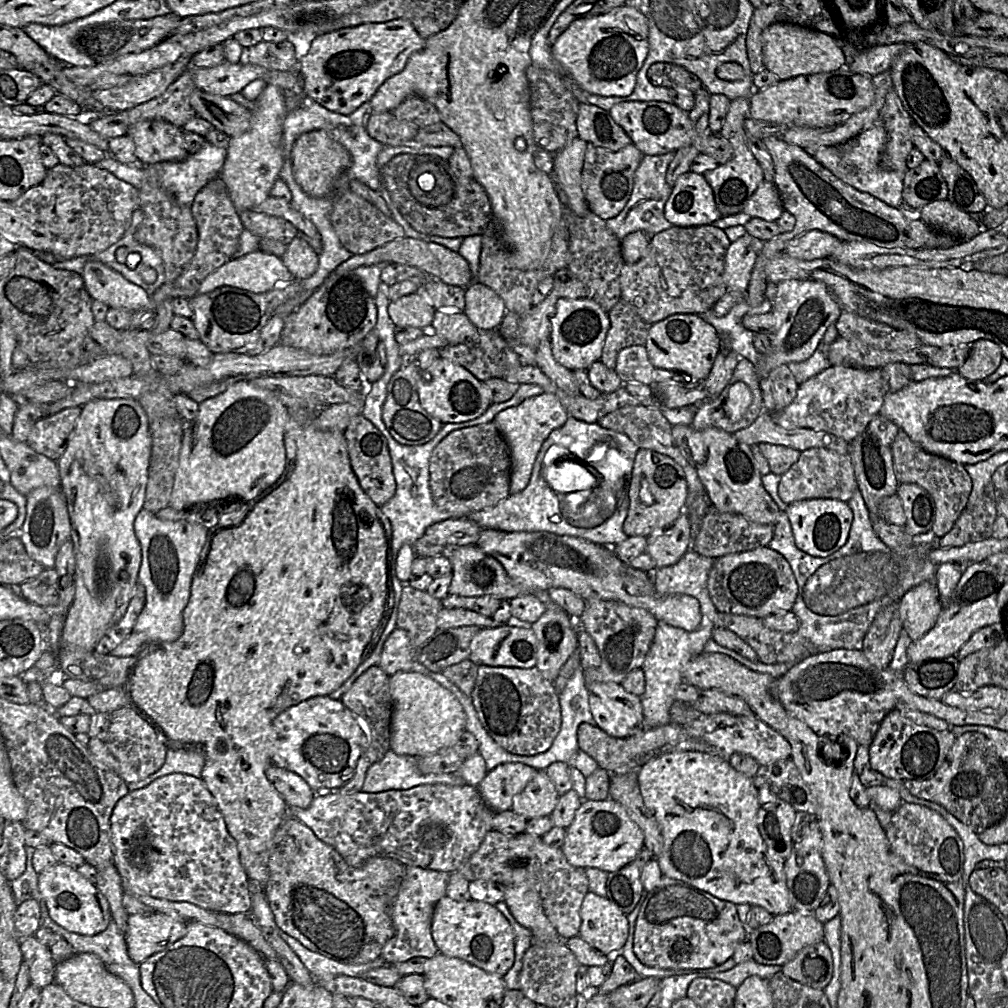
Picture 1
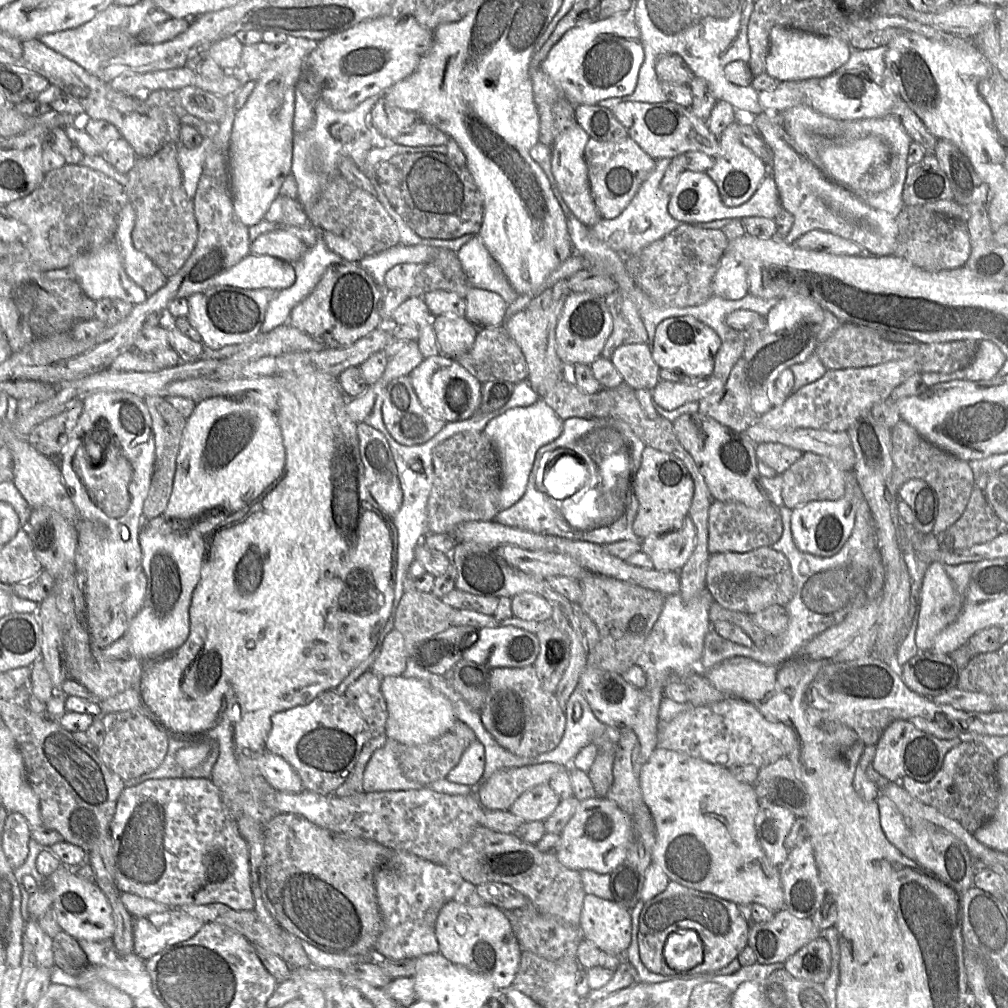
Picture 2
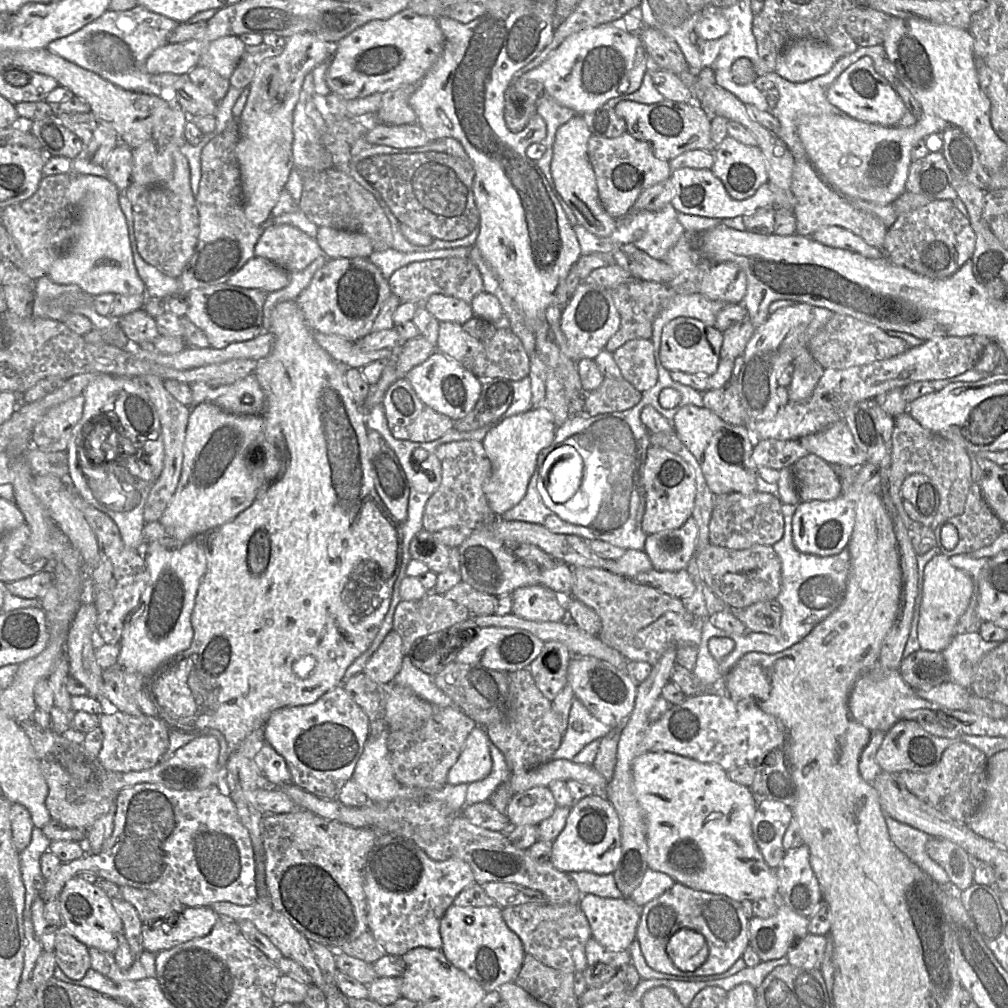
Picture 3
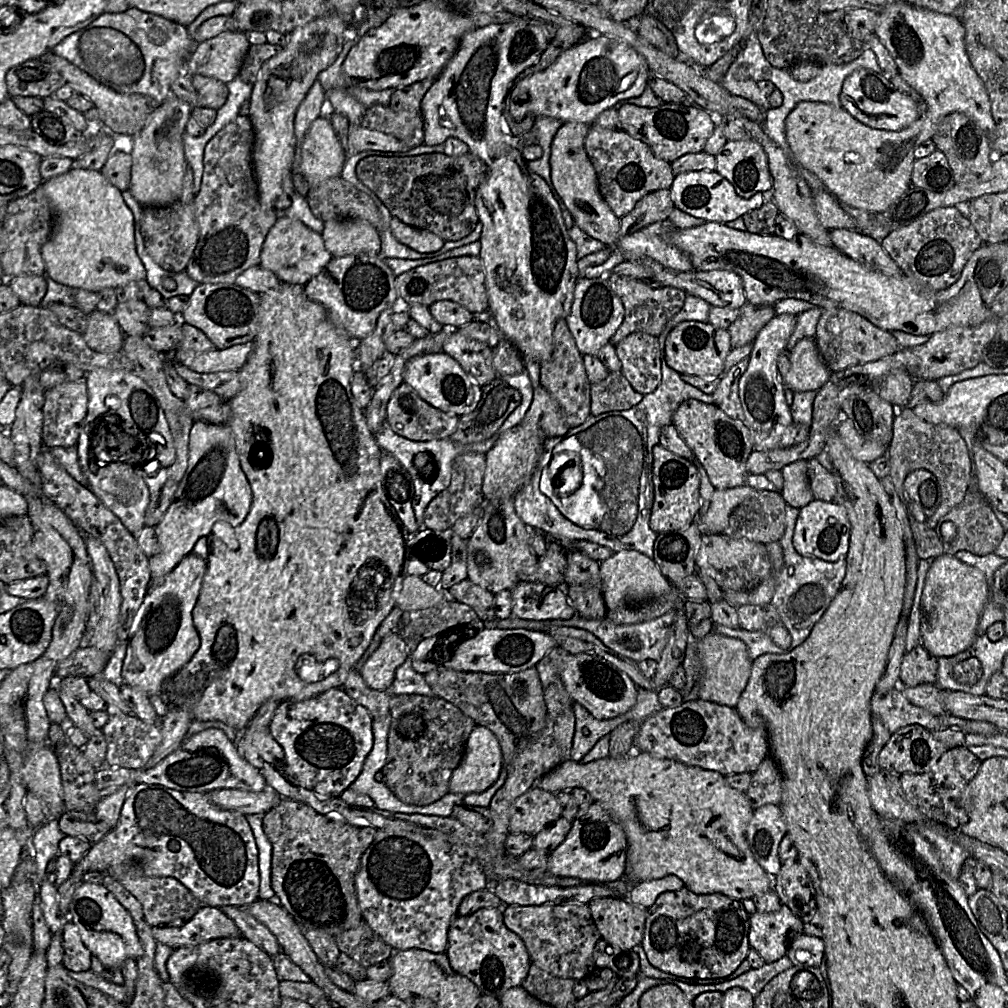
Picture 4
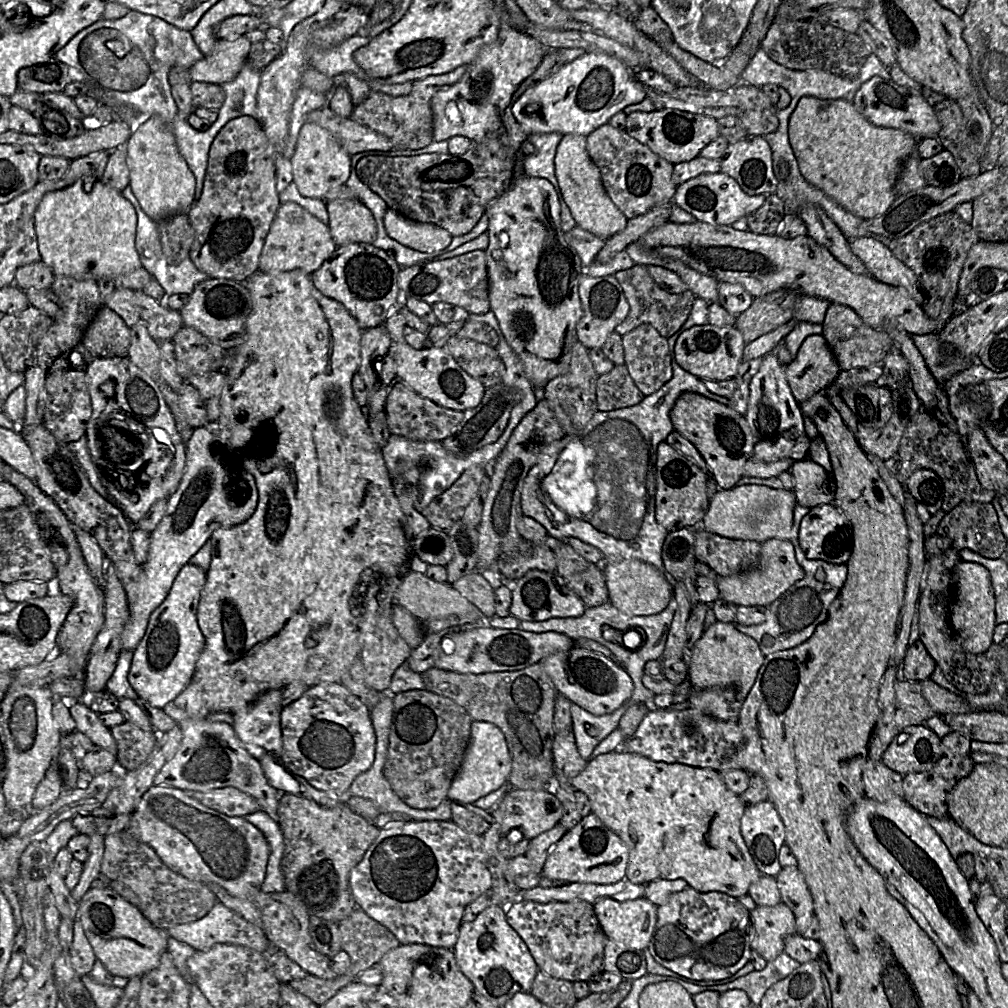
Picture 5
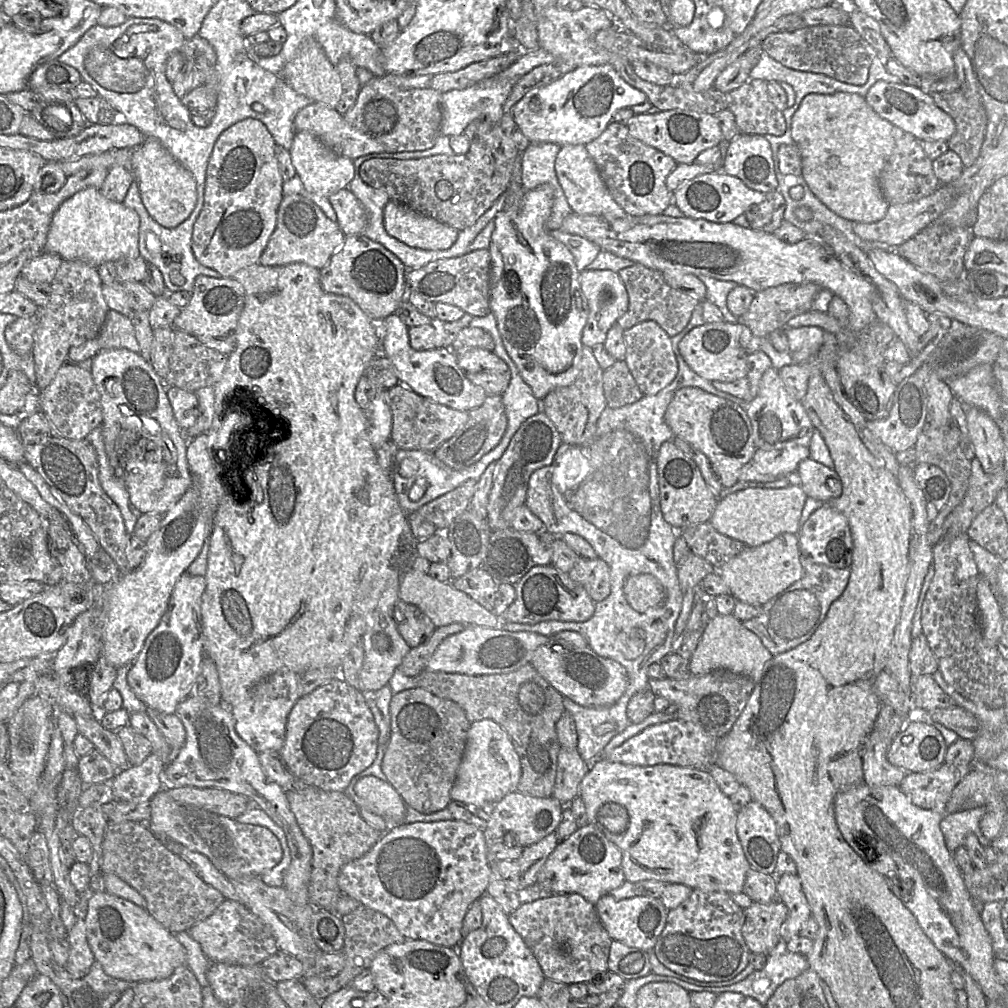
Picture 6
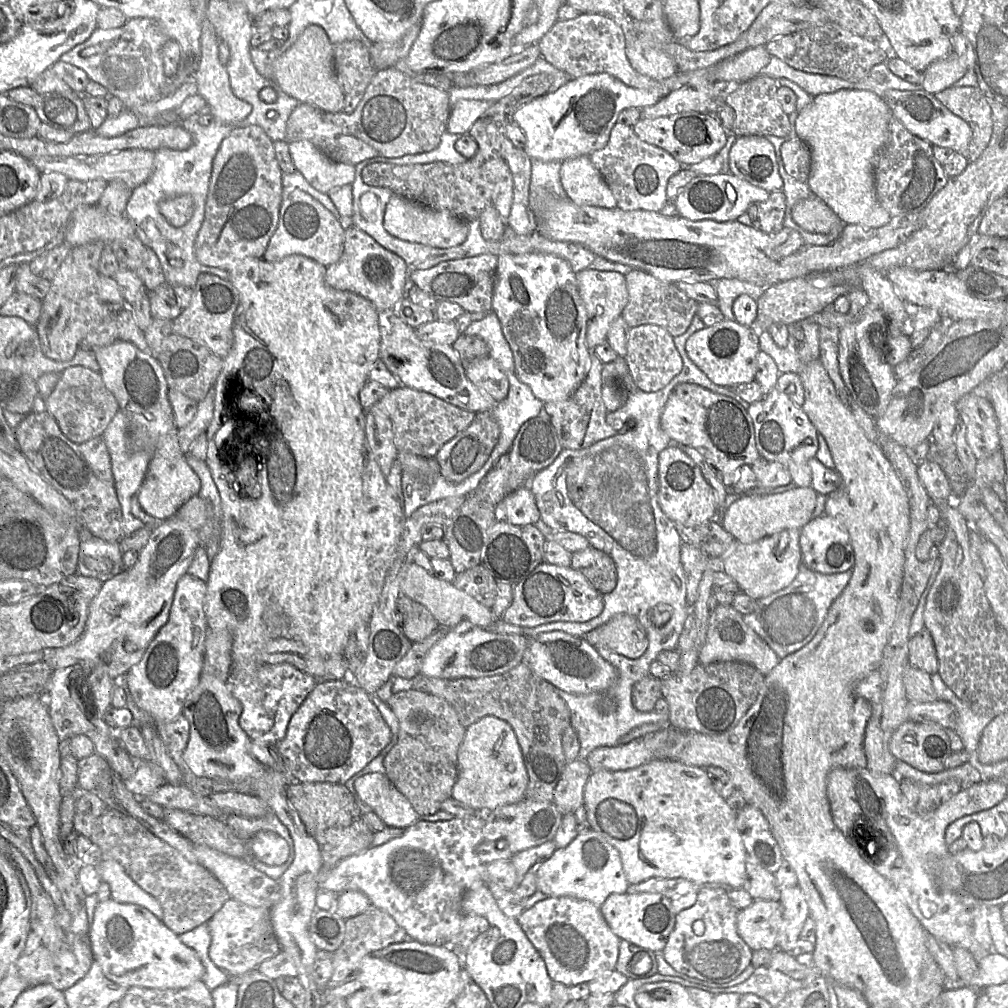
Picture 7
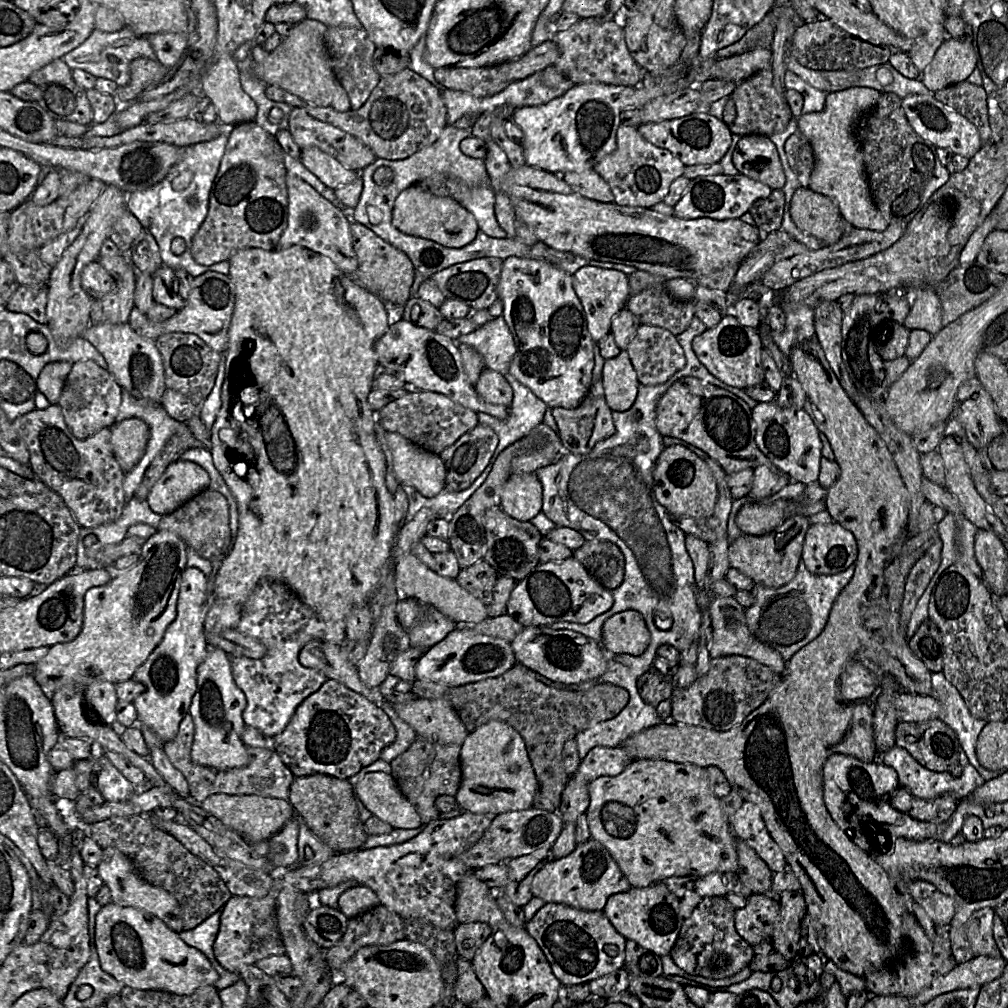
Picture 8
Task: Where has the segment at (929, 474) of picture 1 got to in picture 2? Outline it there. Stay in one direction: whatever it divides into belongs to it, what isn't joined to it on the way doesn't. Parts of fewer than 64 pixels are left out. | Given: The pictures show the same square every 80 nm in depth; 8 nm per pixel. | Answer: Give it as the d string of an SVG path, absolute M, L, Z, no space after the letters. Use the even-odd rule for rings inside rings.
M902 419L892 428L891 456L893 461L892 485L895 488L897 502L899 500L898 490L908 480L923 480L934 489L938 500L938 513L932 529L935 536L948 529L961 517L975 487L969 462L930 443Z

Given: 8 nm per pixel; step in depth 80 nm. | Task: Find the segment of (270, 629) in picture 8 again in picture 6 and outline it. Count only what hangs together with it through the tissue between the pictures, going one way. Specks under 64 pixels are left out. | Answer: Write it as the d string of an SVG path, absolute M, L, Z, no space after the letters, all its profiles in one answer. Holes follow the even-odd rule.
M292 671L276 672L250 687L243 698L229 706L235 719L235 730L258 754L279 752L284 744L288 715L299 699L299 674Z

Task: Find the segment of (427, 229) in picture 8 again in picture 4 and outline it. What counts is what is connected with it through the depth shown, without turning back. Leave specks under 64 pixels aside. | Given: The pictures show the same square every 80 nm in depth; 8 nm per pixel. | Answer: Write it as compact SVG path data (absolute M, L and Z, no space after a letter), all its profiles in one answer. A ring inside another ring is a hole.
M397 217L391 218L390 230L398 242L421 253L436 252L440 250L445 243L445 241L436 234L411 227L400 221Z

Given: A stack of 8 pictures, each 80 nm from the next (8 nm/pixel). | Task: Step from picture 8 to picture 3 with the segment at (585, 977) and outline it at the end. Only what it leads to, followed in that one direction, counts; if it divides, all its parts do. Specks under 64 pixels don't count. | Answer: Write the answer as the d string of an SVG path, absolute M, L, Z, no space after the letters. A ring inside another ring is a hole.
M527 903L502 909L507 926L521 940L524 951L551 968L580 973L588 967L585 945L592 938L589 922L578 905Z

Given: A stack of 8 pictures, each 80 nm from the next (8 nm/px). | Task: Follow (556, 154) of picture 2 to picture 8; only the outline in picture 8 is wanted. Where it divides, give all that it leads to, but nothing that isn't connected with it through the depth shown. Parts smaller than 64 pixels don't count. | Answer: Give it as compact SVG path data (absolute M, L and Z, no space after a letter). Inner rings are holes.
M595 169L583 172L566 172L560 176L575 192L585 198L602 203L615 201L610 186Z

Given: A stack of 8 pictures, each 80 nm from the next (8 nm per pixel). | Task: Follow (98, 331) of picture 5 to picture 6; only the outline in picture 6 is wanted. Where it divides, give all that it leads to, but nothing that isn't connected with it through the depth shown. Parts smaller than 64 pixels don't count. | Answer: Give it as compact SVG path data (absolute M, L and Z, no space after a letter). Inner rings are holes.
M115 310L108 311L97 340L100 350L124 348L137 353L140 351L131 317Z

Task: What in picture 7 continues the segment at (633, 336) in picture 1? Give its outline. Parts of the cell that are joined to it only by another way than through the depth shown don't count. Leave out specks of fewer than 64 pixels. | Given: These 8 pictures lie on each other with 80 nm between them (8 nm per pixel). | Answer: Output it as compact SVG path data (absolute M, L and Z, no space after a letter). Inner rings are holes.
M634 268L625 274L625 280L628 303L621 316L630 328L647 324L658 325L674 338L686 332L697 314L699 303L688 297L677 285L663 282L639 269Z

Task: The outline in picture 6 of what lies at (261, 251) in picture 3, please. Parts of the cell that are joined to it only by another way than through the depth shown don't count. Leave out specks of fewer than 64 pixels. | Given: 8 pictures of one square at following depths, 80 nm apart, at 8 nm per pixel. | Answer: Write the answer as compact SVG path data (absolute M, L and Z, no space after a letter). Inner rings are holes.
M298 194L286 195L278 207L275 229L259 263L264 266L303 263L320 270L340 248L345 237L337 222L331 221L314 202Z

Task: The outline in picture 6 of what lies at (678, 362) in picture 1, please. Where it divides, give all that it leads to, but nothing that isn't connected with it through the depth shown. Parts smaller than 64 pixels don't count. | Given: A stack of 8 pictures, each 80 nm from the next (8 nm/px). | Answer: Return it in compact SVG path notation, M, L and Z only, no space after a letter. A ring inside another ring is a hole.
M738 322L705 323L695 327L679 343L679 352L688 366L710 382L733 382L747 377L747 359L753 353L751 330Z

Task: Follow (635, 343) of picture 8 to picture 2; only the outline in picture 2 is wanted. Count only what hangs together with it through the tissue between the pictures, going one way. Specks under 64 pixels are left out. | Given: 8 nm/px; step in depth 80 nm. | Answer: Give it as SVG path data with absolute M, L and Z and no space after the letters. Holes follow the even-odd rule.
M647 343L621 346L615 350L611 361L623 378L623 383L633 390L652 391L660 381L660 368L653 360Z

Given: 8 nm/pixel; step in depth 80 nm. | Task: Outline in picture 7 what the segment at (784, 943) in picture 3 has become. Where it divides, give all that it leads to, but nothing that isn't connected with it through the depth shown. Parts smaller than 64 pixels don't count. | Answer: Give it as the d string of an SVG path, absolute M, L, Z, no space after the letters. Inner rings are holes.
M756 899L746 908L741 909L737 915L736 928L739 936L751 950L767 949L775 951L777 936L781 924L783 906L778 899Z

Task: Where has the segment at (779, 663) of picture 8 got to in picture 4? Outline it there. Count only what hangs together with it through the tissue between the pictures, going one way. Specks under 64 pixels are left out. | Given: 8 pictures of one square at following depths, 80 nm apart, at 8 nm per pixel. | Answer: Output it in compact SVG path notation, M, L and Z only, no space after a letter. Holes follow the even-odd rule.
M714 631L698 641L701 665L699 698L729 707L735 707L749 681L752 662L747 645L740 639L728 637Z

